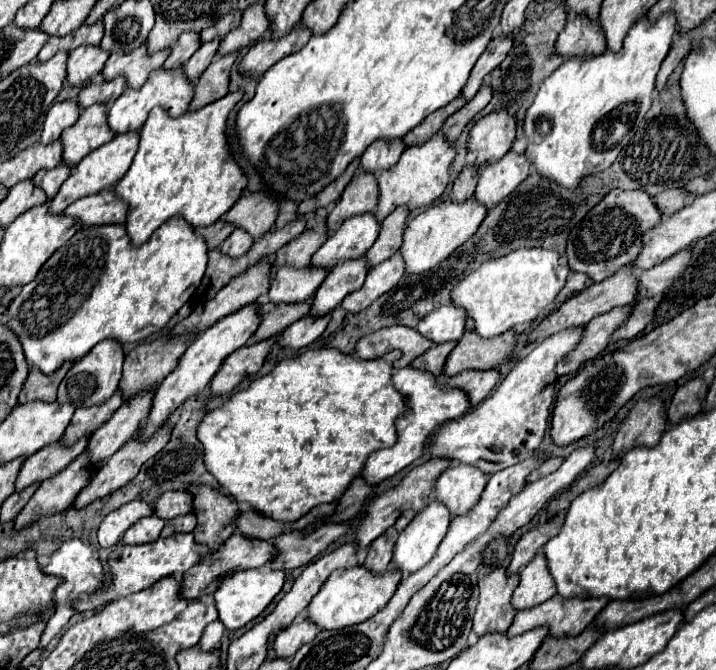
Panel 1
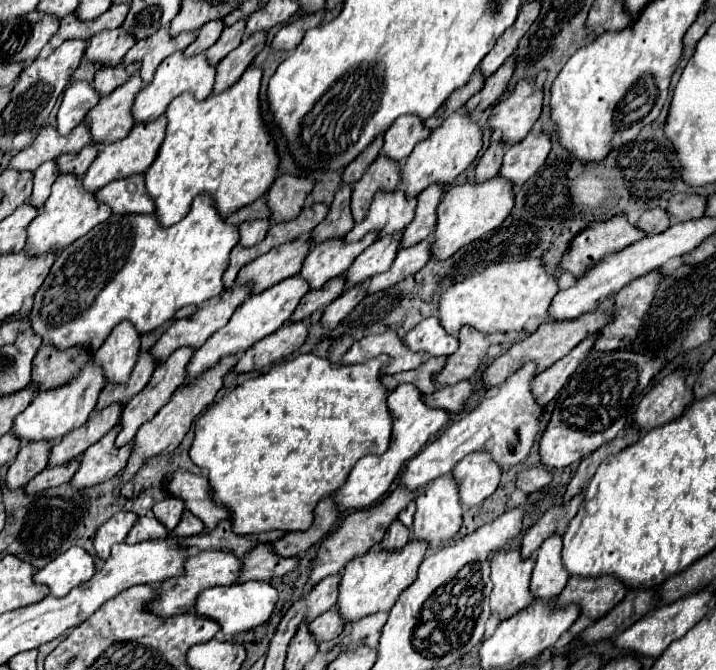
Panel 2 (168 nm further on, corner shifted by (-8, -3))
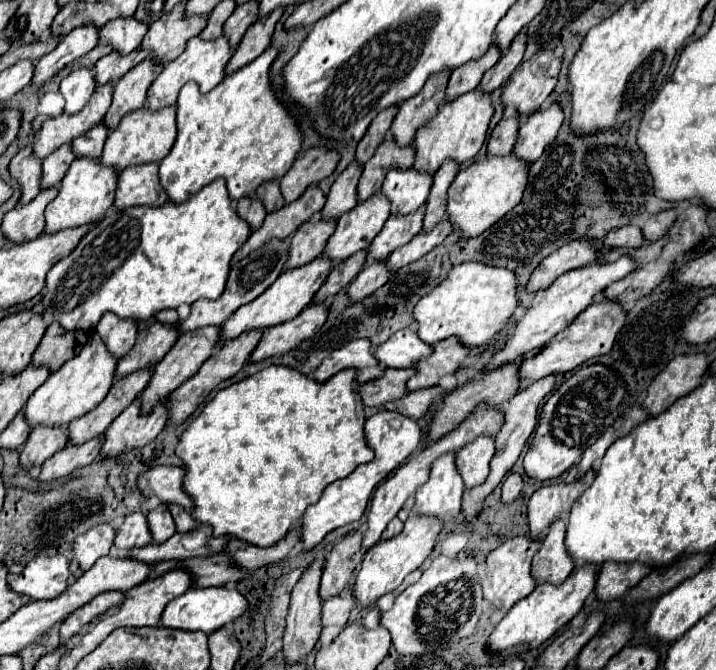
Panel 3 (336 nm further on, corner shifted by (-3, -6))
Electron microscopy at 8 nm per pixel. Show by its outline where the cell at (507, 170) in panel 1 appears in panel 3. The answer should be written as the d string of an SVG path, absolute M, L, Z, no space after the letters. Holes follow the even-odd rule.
M557 104L545 106L521 120L519 140L513 146L513 156L521 158L527 164L533 164L541 158L545 148L557 138L557 132L563 124L563 112Z

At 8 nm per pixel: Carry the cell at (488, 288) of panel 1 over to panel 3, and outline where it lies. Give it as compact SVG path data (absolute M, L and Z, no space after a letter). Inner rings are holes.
M463 262L413 308L413 316L419 324L417 334L427 344L435 344L449 336L459 336L465 346L489 344L519 308L517 292L519 286L515 272L499 266L487 266L483 262Z

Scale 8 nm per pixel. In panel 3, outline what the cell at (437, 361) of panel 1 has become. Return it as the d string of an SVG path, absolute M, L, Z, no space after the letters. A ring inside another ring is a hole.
M387 368L383 378L361 384L359 394L365 400L365 406L383 406L387 402L403 398L407 390L407 380L413 376L413 368L407 370L391 370Z

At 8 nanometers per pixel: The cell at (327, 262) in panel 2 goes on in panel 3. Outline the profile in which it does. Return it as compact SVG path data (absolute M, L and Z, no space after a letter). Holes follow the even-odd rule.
M381 194L371 196L363 204L355 206L347 214L343 214L337 222L335 232L325 244L323 254L331 262L343 262L345 258L353 256L359 250L365 250L383 228L383 222L389 218L389 204L387 198Z

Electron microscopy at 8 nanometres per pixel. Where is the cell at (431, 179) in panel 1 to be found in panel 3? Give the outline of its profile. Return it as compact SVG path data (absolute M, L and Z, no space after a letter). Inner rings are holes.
M471 90L449 104L441 104L439 114L427 126L417 130L417 136L413 140L413 146L415 146L413 168L417 172L435 174L437 168L445 160L455 160L459 166L463 162L471 160L485 142L485 134L487 134L491 116L493 116L491 98L489 98L489 94L481 94L479 90Z

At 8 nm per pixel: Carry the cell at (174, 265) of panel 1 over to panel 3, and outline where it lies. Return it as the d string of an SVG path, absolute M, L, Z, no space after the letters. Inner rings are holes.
M215 180L199 194L193 194L183 204L165 202L159 208L139 206L127 210L111 208L107 216L95 224L75 246L75 250L59 260L47 274L43 292L43 314L51 314L53 322L59 322L65 330L95 332L99 318L113 312L121 318L145 322L165 308L179 308L181 304L193 304L199 298L215 300L221 296L231 256L243 246L251 230L231 206L223 180Z

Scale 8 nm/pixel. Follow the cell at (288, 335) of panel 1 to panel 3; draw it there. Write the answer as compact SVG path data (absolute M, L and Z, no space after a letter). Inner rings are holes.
M373 262L369 266L365 266L357 278L347 286L347 298L349 302L359 302L363 298L367 298L369 294L373 294L379 286L383 286L389 278L389 270L385 268L385 262Z

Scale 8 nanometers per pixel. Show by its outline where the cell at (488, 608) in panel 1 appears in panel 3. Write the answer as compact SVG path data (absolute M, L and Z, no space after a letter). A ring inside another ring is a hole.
M515 536L511 540L507 540L505 544L501 544L499 548L495 548L493 552L489 552L487 556L487 578L483 582L483 594L485 598L499 608L501 612L511 610L511 606L519 600L523 600L525 596L529 596L535 590L535 580L531 578L529 570L531 570L531 560L539 550L539 540L531 540L529 536Z

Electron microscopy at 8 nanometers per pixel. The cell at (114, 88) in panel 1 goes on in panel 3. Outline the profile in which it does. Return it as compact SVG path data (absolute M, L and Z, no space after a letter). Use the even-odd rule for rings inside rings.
M133 50L131 54L127 56L119 56L115 52L107 54L105 58L101 58L97 64L95 64L95 82L97 86L103 86L103 84L111 84L111 82L117 82L123 74L127 74L133 66L137 66L141 60L145 60L149 56L147 50Z

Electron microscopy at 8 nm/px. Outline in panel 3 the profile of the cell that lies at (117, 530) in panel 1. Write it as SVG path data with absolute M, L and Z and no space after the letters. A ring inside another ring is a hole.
M99 524L87 530L85 534L81 534L79 538L75 538L73 552L75 552L75 560L79 562L81 570L89 570L97 562L97 558L109 554L115 534L117 530L111 528L109 524Z

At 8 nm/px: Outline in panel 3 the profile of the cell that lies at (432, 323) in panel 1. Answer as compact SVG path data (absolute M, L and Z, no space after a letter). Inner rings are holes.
M403 328L377 348L375 358L387 368L415 368L419 360L431 356L433 346L423 342L413 328Z

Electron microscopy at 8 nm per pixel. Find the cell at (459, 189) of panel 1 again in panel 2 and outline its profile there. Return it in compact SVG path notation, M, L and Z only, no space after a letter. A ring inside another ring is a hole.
M492 141L490 147L486 149L486 153L480 157L478 167L476 167L476 179L478 181L486 181L492 179L500 167L502 167L502 157L506 153L506 143L504 141Z

